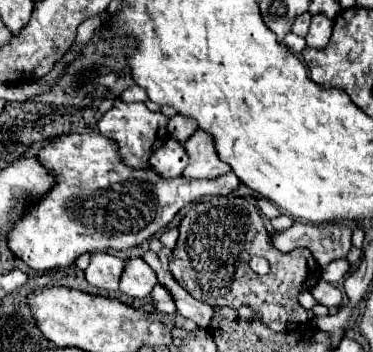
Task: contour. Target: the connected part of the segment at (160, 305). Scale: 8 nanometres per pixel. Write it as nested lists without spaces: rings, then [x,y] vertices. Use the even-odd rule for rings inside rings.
[[[154,287],[152,293],[150,293],[150,299],[152,299],[152,305],[158,313],[162,315],[174,315],[176,313],[176,307],[174,307],[174,301],[170,299],[170,293],[164,289],[164,287]]]

